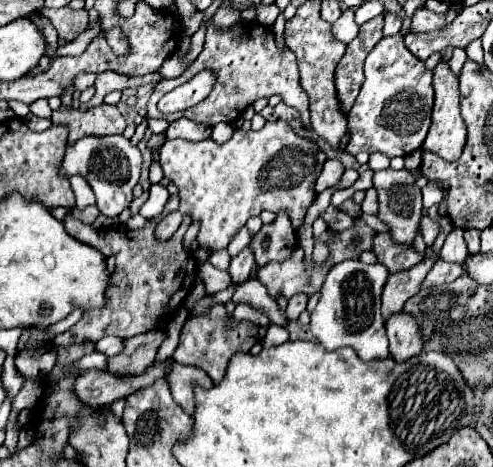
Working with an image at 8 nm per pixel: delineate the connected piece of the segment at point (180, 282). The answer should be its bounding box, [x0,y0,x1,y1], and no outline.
[54,195,196,346]

